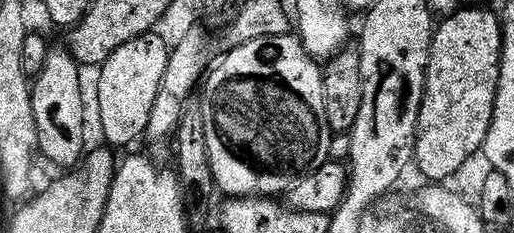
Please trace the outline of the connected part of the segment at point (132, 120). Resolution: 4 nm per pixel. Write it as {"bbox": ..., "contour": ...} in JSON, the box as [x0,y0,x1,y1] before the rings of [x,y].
{"bbox":[97,32,169,147],"contour":[[[151,32],[128,40],[128,44],[120,44],[102,62],[97,71],[98,122],[111,147],[126,146],[145,135],[148,112],[152,112],[152,100],[156,100],[156,88],[160,88],[160,76],[164,76],[169,55],[168,42],[158,32]]]}

